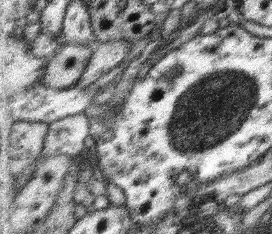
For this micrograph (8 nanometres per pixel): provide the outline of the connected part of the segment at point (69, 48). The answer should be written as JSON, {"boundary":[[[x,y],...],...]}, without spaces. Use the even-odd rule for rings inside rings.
{"boundary":[[[68,44],[48,62],[48,70],[41,82],[59,89],[79,85],[94,55],[95,49],[88,45]]]}

